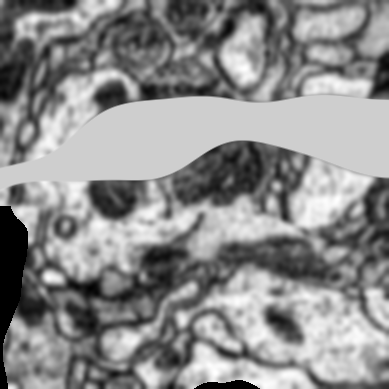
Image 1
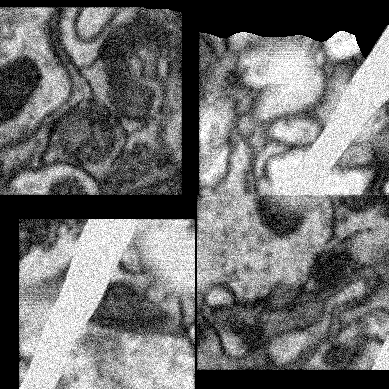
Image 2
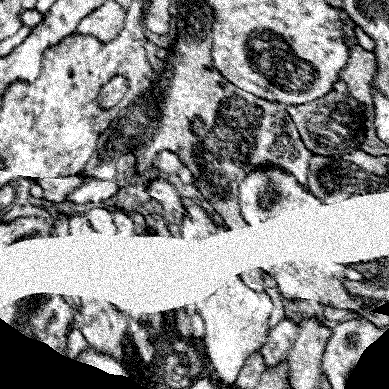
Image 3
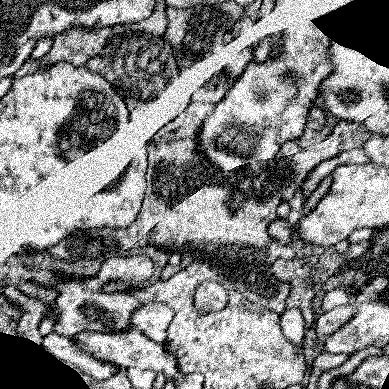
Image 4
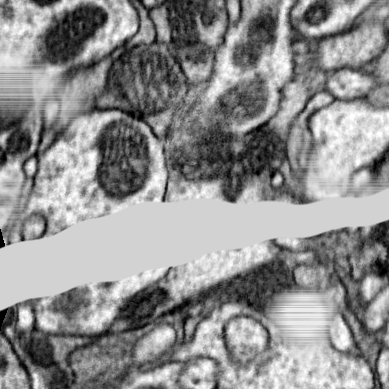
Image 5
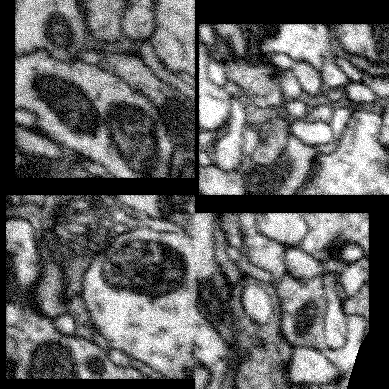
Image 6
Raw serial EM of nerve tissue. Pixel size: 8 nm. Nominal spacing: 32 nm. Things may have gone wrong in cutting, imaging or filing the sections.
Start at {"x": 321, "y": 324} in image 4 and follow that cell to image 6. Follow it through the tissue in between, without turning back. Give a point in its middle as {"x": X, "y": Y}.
{"x": 310, "y": 79}

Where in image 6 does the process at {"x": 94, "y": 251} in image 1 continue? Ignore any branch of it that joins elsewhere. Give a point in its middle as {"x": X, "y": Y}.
{"x": 152, "y": 293}

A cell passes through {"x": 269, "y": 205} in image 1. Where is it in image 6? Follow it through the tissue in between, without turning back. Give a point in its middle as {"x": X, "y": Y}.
{"x": 229, "y": 152}

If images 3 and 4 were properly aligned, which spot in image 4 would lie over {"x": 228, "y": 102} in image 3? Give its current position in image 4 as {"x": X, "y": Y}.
{"x": 163, "y": 199}

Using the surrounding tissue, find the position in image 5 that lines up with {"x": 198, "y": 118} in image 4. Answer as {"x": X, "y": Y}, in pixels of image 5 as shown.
{"x": 200, "y": 97}

